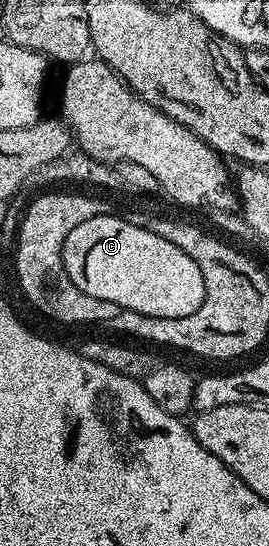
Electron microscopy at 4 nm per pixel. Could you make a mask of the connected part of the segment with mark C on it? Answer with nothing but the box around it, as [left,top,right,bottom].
[61,211,205,316]

